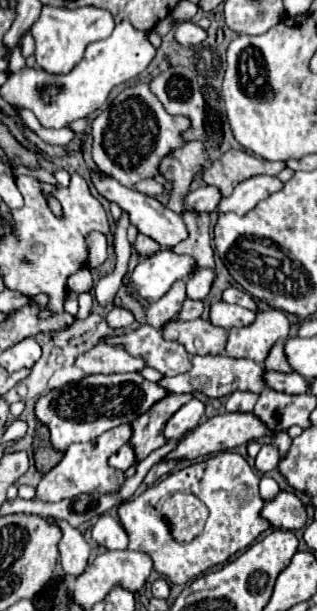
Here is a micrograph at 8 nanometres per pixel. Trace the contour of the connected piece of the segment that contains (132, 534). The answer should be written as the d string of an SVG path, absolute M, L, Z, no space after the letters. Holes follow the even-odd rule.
M225 450L207 458L205 462L197 462L169 474L155 488L147 488L141 496L137 496L137 502L123 502L119 506L119 518L129 536L129 550L149 554L155 572L159 572L171 584L185 584L203 574L207 568L227 562L229 556L247 548L271 526L265 518L261 518L263 504L265 502L259 496L259 476L241 454ZM173 492L193 492L209 508L207 528L193 542L177 544L171 538L167 524L159 516L161 502Z

